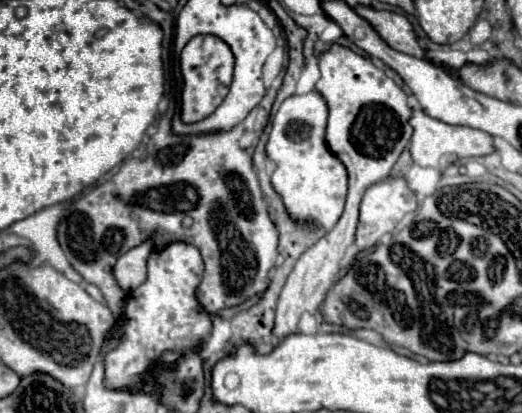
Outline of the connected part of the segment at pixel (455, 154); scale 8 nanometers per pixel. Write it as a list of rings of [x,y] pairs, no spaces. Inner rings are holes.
[[[412,110],[410,126],[414,128],[412,142],[410,142],[410,154],[418,166],[432,166],[438,170],[446,170],[450,164],[454,164],[462,158],[486,156],[494,150],[490,134],[468,128],[468,126],[450,126],[450,124],[438,122],[436,118],[430,118],[428,114],[424,114],[422,110]]]

